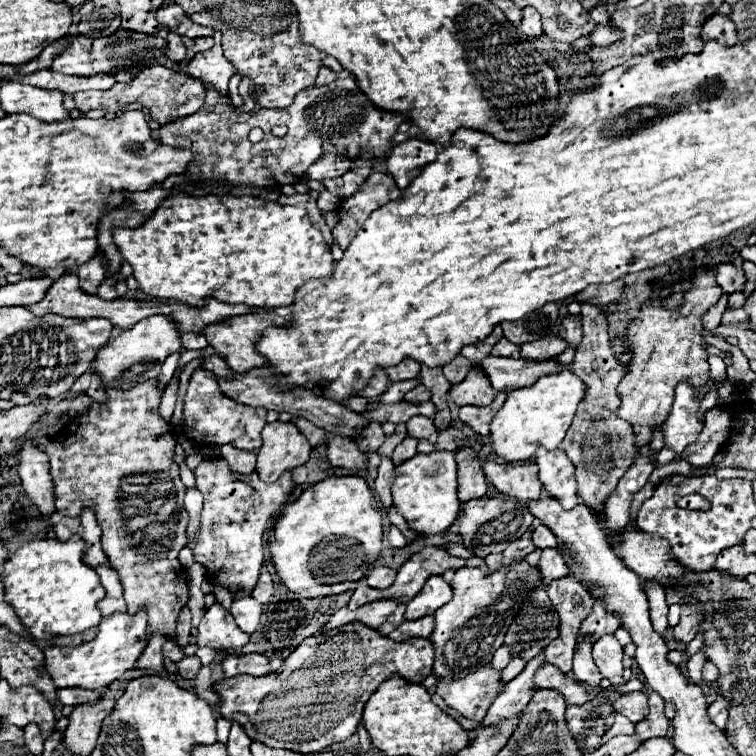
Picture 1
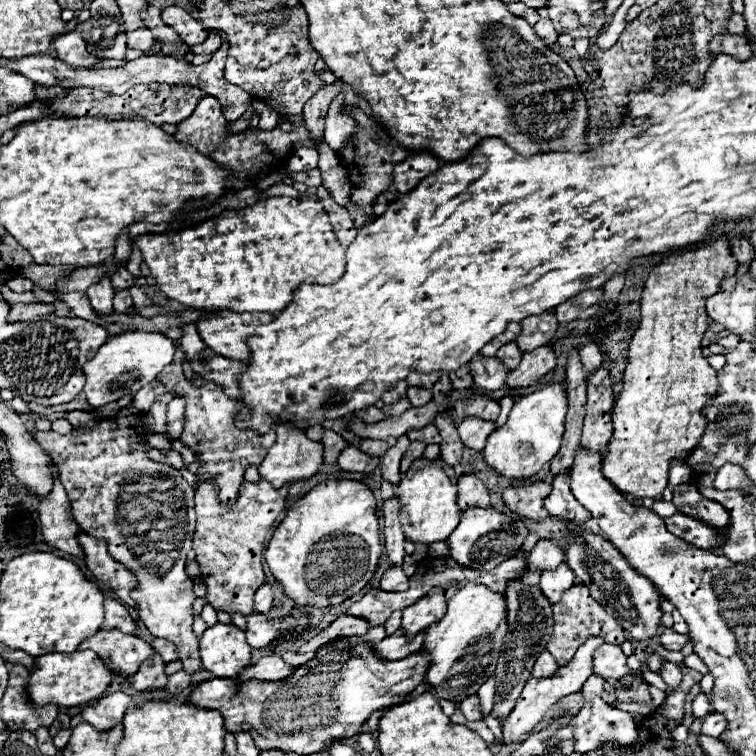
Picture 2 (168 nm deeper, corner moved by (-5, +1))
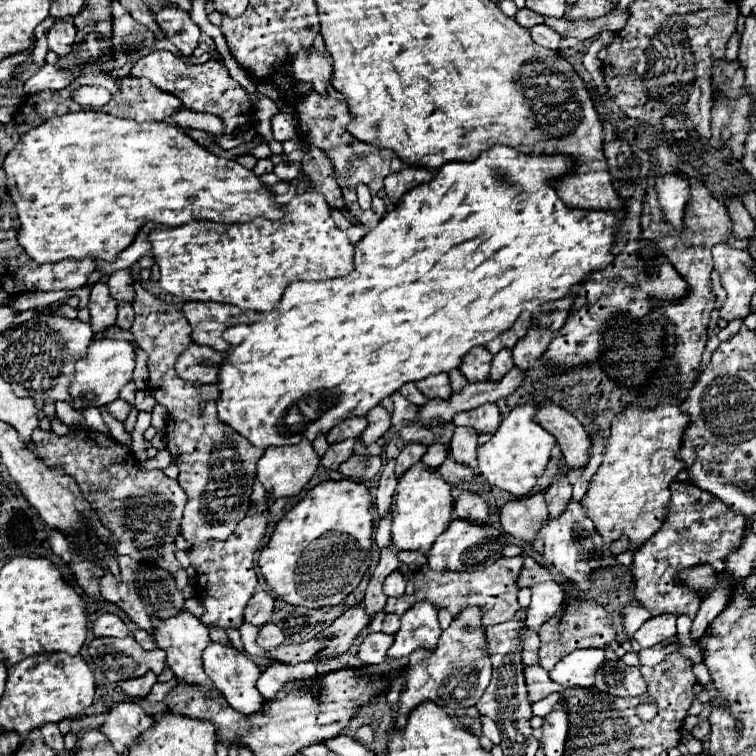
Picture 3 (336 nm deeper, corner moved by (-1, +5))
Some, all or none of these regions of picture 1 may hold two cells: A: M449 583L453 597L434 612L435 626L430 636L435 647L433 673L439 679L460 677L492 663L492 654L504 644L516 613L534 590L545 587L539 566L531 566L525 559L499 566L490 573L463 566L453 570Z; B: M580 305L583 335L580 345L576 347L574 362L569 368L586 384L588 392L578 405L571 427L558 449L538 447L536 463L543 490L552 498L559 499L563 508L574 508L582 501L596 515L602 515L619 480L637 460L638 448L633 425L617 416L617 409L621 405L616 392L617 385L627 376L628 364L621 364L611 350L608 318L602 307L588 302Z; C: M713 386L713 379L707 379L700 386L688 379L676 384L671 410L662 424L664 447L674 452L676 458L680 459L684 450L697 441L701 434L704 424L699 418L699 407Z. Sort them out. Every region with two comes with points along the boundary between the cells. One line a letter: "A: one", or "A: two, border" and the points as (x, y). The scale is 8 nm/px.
A: one
B: two, border (558, 449), (560, 448), (573, 464), (576, 496), (580, 500)
C: one

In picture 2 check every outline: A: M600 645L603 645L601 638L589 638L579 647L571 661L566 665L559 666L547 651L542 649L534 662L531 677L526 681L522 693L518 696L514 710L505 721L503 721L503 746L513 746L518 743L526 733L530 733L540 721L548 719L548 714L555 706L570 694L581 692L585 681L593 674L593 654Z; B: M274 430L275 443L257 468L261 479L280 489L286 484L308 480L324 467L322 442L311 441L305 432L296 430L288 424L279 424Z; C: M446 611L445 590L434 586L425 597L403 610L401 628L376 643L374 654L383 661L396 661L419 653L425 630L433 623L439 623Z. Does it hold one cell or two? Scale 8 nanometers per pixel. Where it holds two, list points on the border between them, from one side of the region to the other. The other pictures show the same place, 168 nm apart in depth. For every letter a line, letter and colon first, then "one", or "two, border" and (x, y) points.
A: two, border (559, 666), (552, 674), (531, 676)
B: one
C: two, border (402, 628), (403, 633), (409, 639), (422, 630), (424, 631)

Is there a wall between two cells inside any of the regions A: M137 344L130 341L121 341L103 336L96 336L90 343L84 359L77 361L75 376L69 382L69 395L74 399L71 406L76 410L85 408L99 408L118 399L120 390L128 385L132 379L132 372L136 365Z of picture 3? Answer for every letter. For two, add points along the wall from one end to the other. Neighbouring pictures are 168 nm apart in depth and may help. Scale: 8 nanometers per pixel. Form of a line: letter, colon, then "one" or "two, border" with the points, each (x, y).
A: one

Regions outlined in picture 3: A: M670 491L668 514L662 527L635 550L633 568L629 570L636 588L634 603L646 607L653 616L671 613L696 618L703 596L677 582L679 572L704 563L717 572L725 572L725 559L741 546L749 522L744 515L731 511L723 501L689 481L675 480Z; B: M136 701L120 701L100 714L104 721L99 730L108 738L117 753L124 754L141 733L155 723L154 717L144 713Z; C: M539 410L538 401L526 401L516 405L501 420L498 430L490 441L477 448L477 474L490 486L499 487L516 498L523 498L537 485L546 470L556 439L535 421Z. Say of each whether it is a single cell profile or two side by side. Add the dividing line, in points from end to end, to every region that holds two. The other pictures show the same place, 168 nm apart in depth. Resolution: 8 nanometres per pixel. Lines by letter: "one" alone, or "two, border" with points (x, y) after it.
A: one
B: one
C: one

